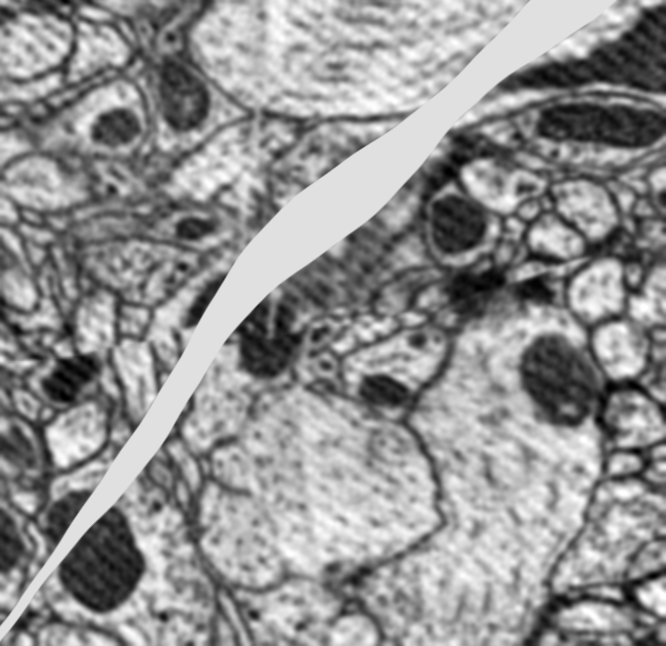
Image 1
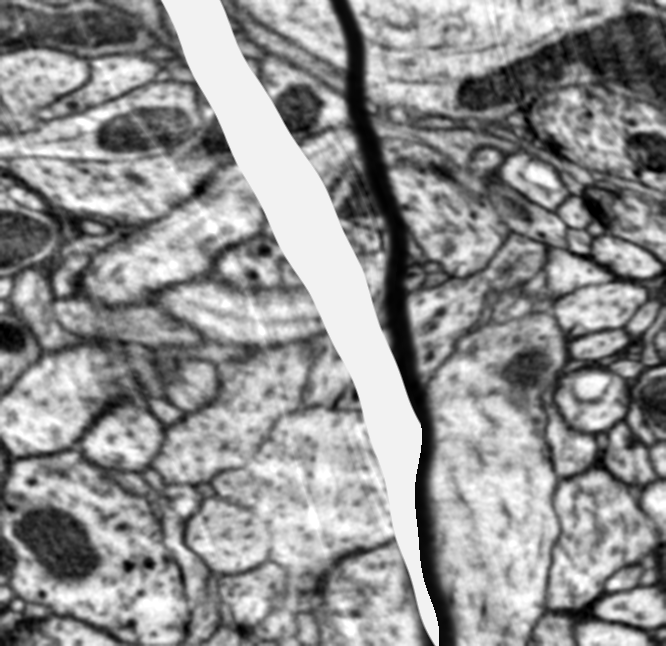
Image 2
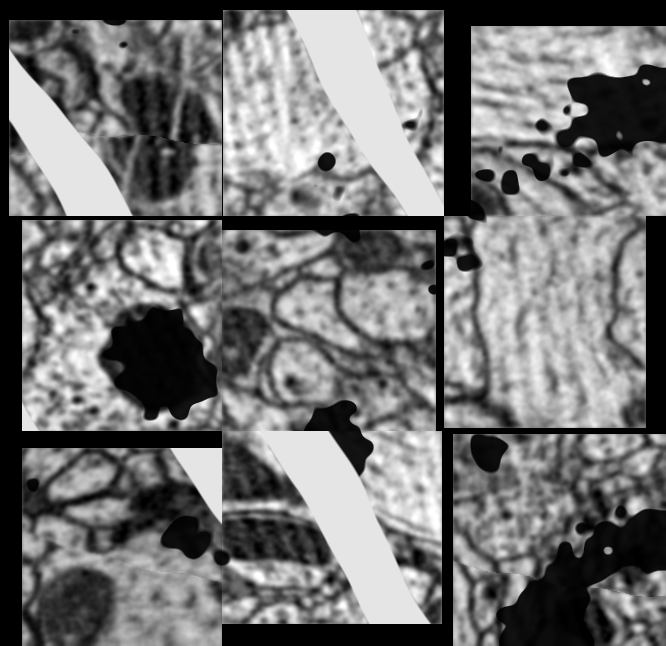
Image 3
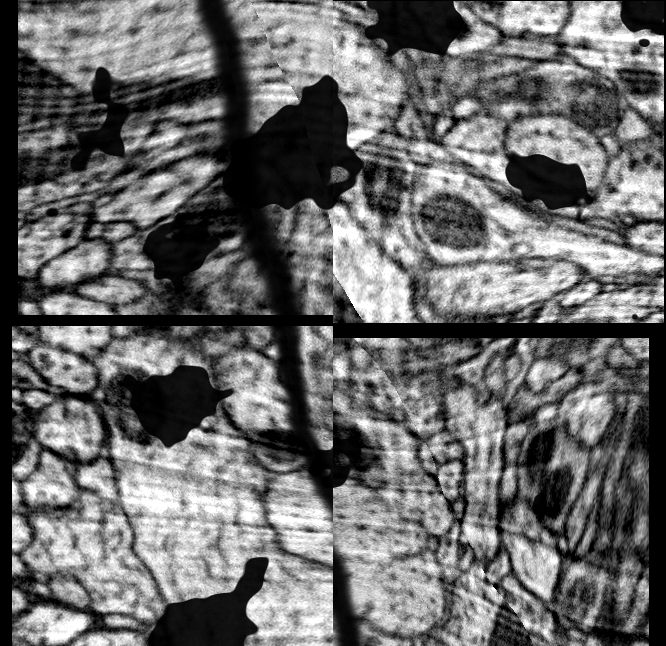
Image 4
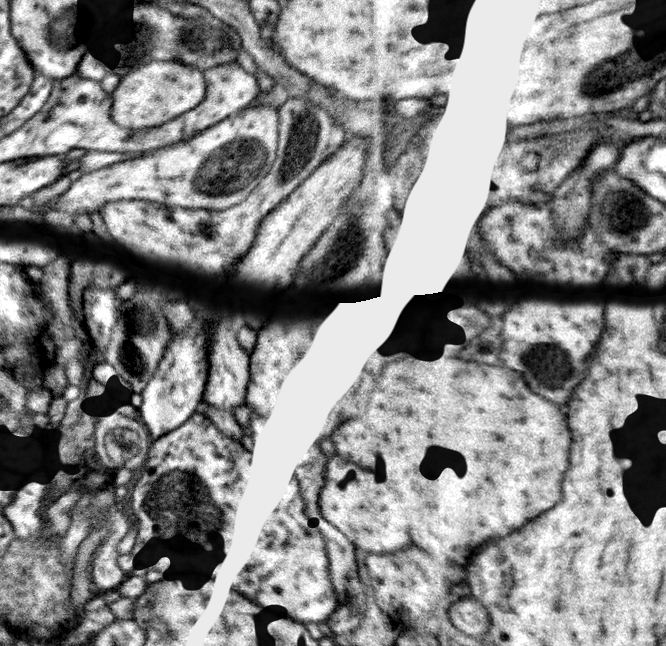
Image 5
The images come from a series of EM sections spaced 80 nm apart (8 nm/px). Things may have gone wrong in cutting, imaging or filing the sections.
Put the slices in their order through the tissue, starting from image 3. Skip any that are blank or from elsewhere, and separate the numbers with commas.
3, 1, 4, 5, 2

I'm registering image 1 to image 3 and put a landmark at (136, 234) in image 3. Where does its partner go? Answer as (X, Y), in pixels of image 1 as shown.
(87, 416)

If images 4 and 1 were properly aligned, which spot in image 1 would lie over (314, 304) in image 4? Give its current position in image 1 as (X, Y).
(237, 234)

